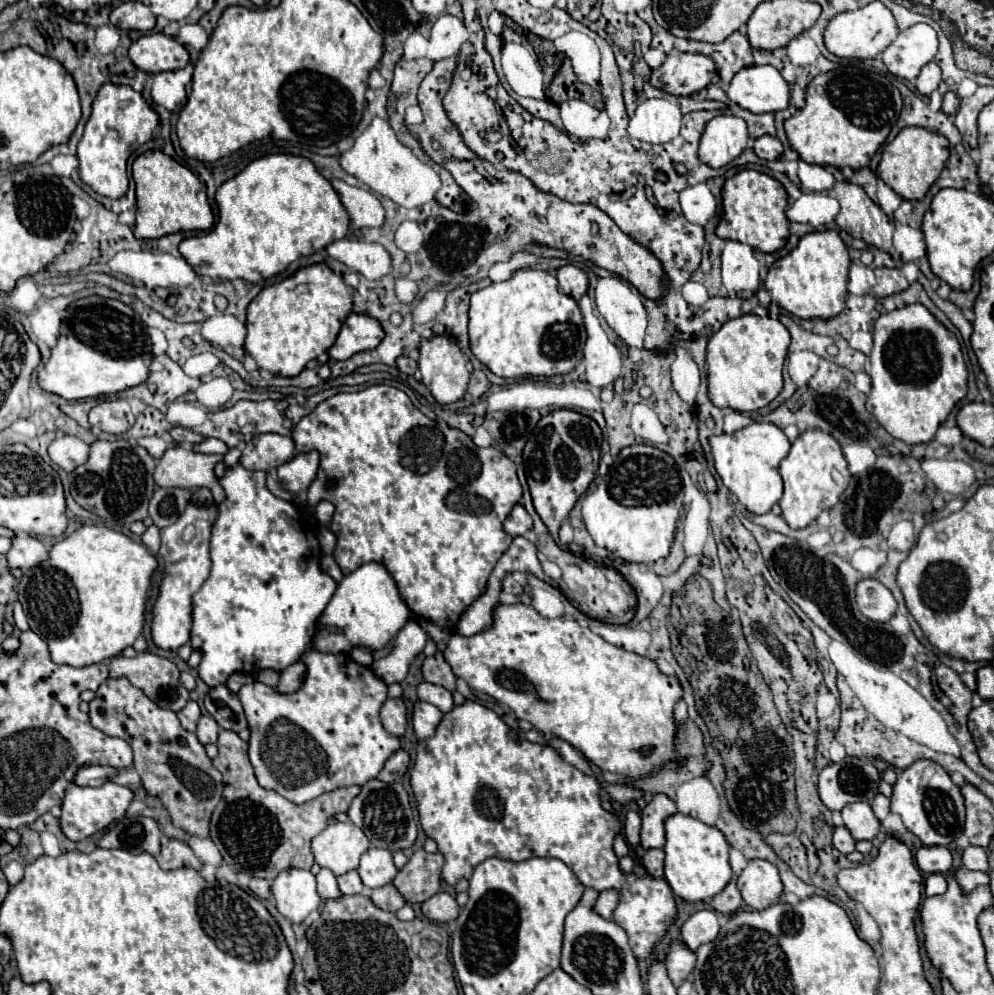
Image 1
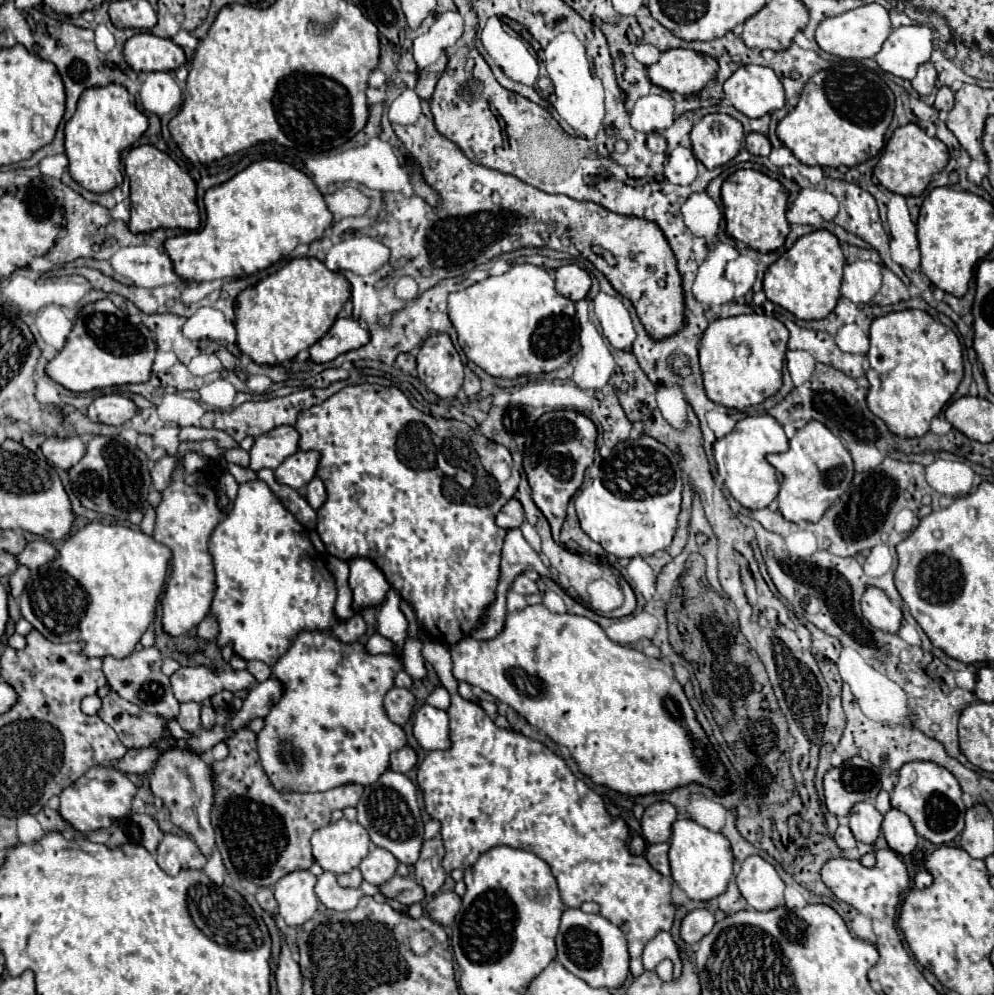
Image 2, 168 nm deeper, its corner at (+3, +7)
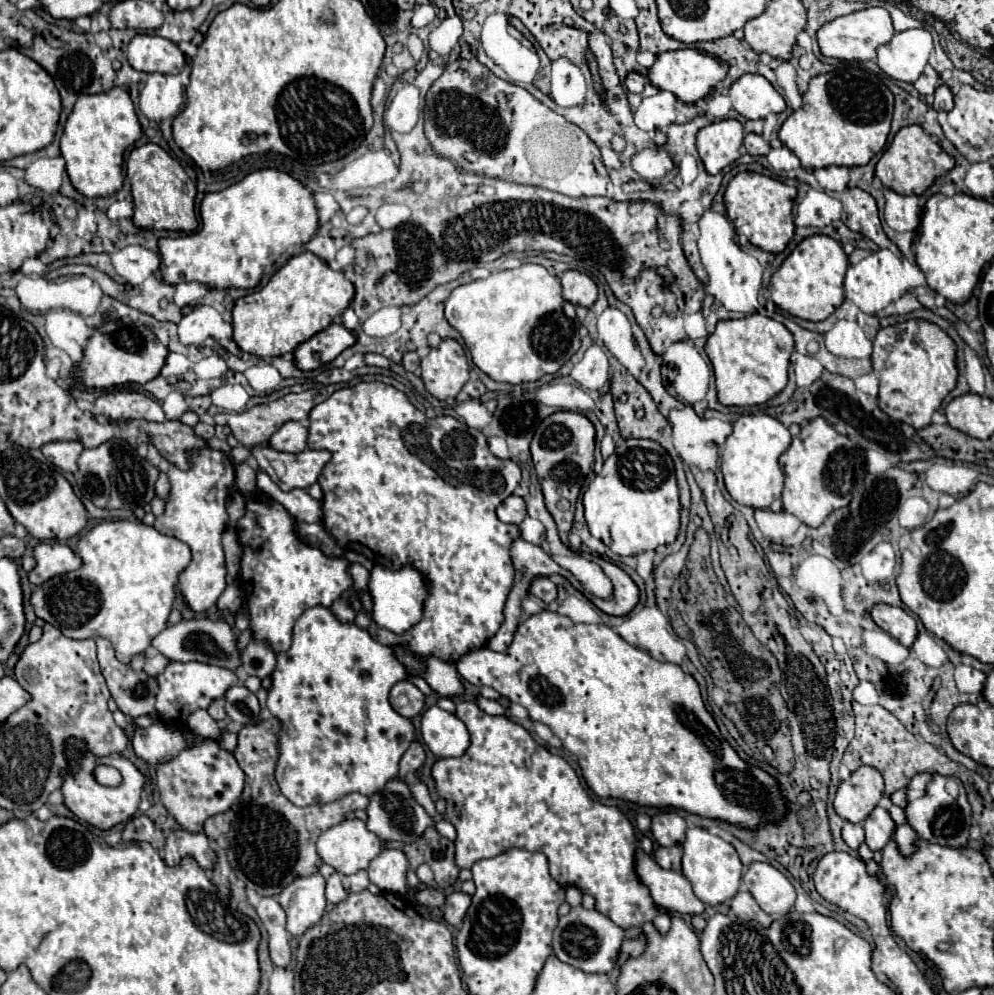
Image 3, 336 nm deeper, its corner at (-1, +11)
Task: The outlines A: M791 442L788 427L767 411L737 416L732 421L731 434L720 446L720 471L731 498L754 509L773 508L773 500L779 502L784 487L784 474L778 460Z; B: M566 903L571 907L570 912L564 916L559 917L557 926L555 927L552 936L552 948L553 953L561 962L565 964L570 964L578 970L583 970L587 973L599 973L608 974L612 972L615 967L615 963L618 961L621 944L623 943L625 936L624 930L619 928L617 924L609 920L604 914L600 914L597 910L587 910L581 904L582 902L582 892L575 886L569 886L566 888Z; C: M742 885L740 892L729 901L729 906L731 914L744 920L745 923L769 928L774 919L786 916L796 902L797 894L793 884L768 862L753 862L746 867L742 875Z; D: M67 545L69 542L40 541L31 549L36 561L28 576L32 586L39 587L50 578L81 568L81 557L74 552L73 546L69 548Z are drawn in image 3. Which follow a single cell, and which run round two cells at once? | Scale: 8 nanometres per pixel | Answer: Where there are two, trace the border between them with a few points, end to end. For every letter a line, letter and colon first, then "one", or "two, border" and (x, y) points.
A: one
B: one
C: two, border (743, 888), (746, 889), (762, 909), (774, 918)
D: one

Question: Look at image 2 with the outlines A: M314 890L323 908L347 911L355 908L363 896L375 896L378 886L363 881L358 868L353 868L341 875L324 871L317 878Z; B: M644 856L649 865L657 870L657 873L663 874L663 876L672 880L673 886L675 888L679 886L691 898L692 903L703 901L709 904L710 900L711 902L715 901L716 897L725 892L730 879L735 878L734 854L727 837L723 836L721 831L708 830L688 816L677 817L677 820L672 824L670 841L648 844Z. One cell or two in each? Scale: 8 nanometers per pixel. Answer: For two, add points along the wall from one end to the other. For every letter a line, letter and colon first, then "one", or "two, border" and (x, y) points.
A: two, border (338, 875), (336, 880), (343, 886), (357, 887), (363, 881)
B: two, border (668, 842), (667, 858), (671, 879)

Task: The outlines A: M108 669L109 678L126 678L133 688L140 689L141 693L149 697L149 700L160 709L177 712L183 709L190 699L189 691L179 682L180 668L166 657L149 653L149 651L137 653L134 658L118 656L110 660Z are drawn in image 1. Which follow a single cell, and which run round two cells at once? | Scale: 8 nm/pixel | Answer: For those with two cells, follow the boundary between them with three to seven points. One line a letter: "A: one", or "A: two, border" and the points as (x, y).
A: one

